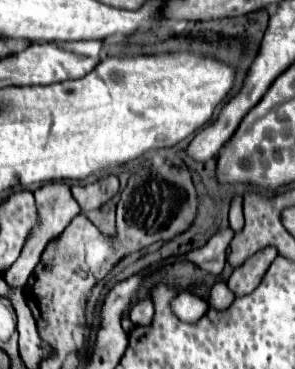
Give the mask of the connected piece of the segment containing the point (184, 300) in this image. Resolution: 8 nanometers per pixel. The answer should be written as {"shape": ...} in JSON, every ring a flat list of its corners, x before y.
{"shape":[[181,292,171,300,171,310,181,322,197,324,197,320,209,310,209,304,199,296,193,296,189,292]]}

